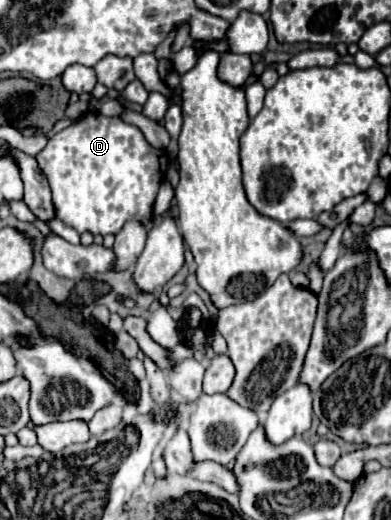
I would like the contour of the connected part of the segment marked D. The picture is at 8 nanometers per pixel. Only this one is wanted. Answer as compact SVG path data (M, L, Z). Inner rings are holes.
M93 111L87 113L81 119L81 123L55 133L47 141L45 149L37 155L37 163L49 181L57 219L73 227L77 233L87 231L91 235L105 237L121 231L121 227L129 219L137 219L141 223L155 219L153 203L155 203L159 185L165 179L167 153L163 149L151 147L139 127L127 125L119 117L105 117Z

